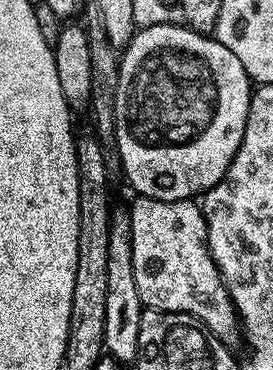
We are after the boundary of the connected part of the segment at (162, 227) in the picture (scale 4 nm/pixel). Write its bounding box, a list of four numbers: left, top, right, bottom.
[128,196,238,346]

